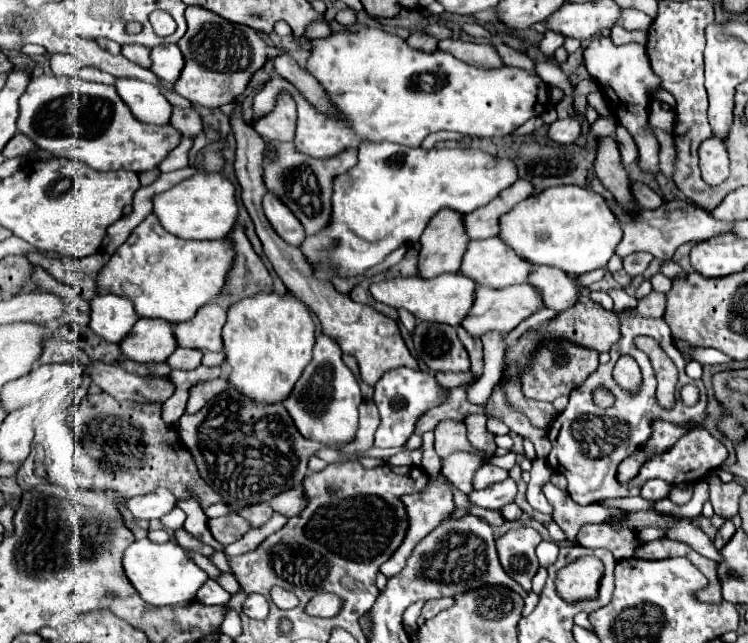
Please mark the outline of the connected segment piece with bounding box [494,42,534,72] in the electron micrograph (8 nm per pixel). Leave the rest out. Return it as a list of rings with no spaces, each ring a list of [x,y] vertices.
[[[504,42],[494,44],[494,48],[496,48],[496,52],[500,54],[500,58],[502,58],[504,64],[508,64],[508,66],[520,66],[520,68],[526,68],[526,70],[534,72],[534,62],[532,62],[526,54],[518,52],[518,50],[510,48],[510,46],[506,46]]]

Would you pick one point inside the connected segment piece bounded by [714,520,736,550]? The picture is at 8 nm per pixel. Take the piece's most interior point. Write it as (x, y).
(725, 533)

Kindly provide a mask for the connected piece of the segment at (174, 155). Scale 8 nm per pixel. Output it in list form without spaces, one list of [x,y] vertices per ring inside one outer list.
[[[182,138],[182,142],[178,144],[178,148],[174,148],[168,158],[158,166],[160,172],[170,172],[170,170],[176,170],[176,168],[186,168],[188,166],[188,150],[192,146],[192,140],[190,138]]]

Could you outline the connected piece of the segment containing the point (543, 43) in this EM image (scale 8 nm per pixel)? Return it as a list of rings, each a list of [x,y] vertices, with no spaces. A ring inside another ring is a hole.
[[[546,32],[544,34],[544,38],[540,40],[540,44],[538,44],[538,48],[540,48],[540,52],[546,56],[546,58],[552,58],[554,56],[554,50],[556,48],[560,48],[564,44],[564,36],[562,34],[556,34],[556,32]]]

